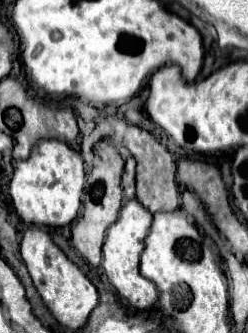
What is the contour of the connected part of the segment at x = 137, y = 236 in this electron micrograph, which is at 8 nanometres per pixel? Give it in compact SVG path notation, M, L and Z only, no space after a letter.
M127 200L121 208L119 220L109 226L107 230L107 238L103 244L103 270L111 282L111 286L117 290L117 294L127 300L133 308L137 310L147 310L157 302L157 288L153 282L147 282L141 274L139 274L139 258L141 252L145 248L145 236L151 228L151 212L147 212L147 208L143 208L143 204L139 204L139 200Z

